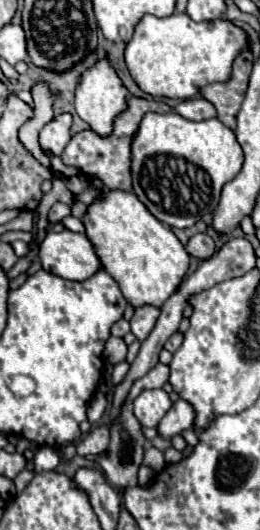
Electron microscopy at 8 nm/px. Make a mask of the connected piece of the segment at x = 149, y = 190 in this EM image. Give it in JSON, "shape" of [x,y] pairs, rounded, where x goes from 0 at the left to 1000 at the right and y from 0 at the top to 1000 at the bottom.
{"shape":[[[573,211],[504,268],[504,332],[527,374],[627,423],[727,430],[804,411],[850,374],[850,355],[896,340],[935,309],[935,283],[904,253],[835,223],[735,230],[681,211]]]}

